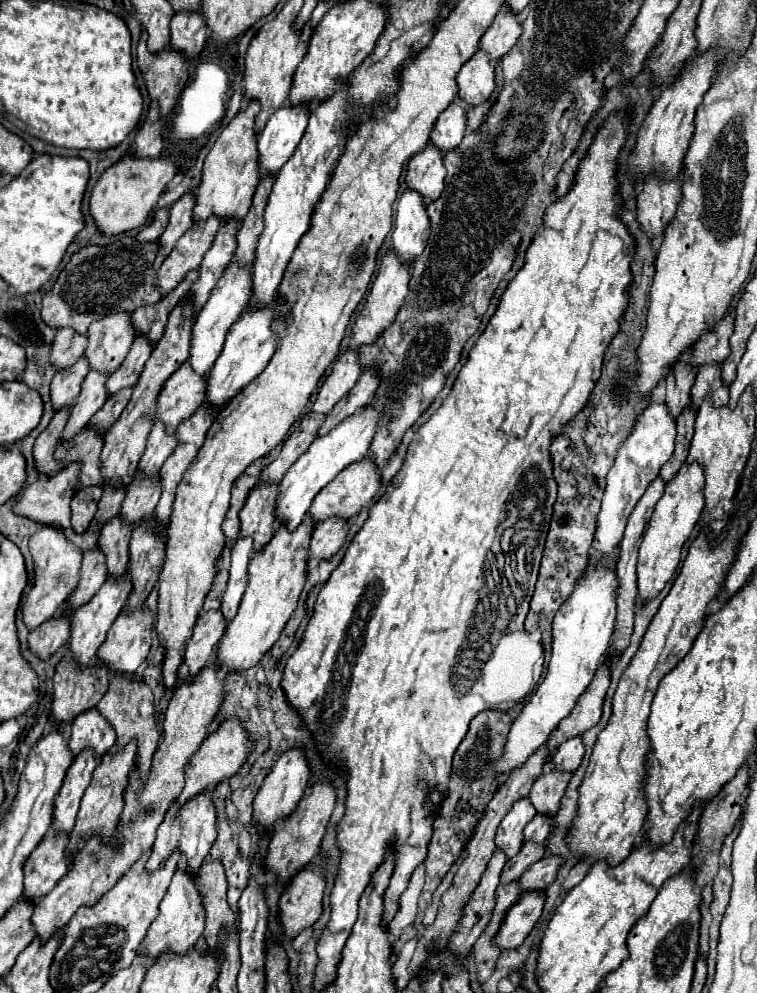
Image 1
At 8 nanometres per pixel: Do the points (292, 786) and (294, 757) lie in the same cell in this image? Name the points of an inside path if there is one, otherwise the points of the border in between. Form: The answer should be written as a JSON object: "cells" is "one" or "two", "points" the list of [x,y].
{"cells":"one","points":[[292,772]]}

